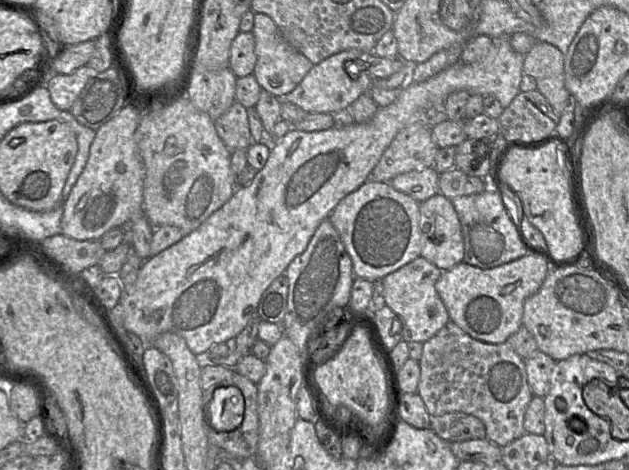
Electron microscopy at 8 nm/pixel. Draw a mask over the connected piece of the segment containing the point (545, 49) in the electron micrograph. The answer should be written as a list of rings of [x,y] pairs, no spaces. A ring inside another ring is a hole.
[[[537,42],[525,55],[524,74],[535,79],[537,90],[561,117],[571,95],[565,87],[564,54],[547,42]]]

